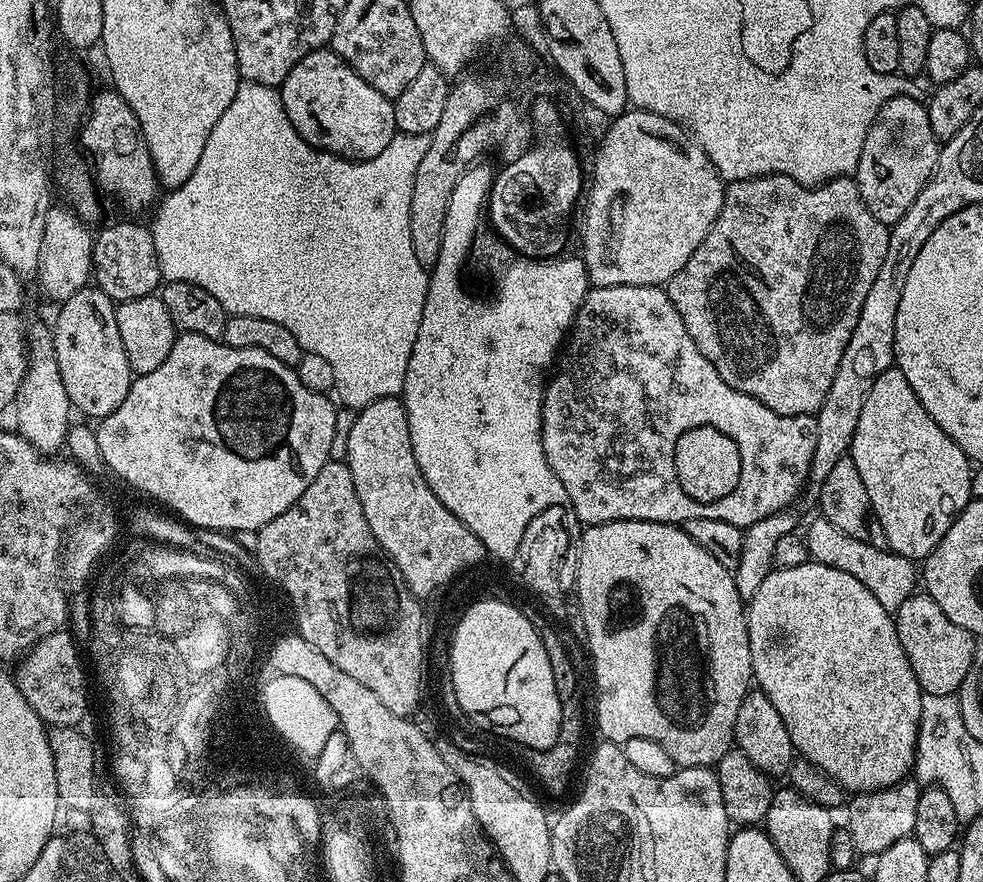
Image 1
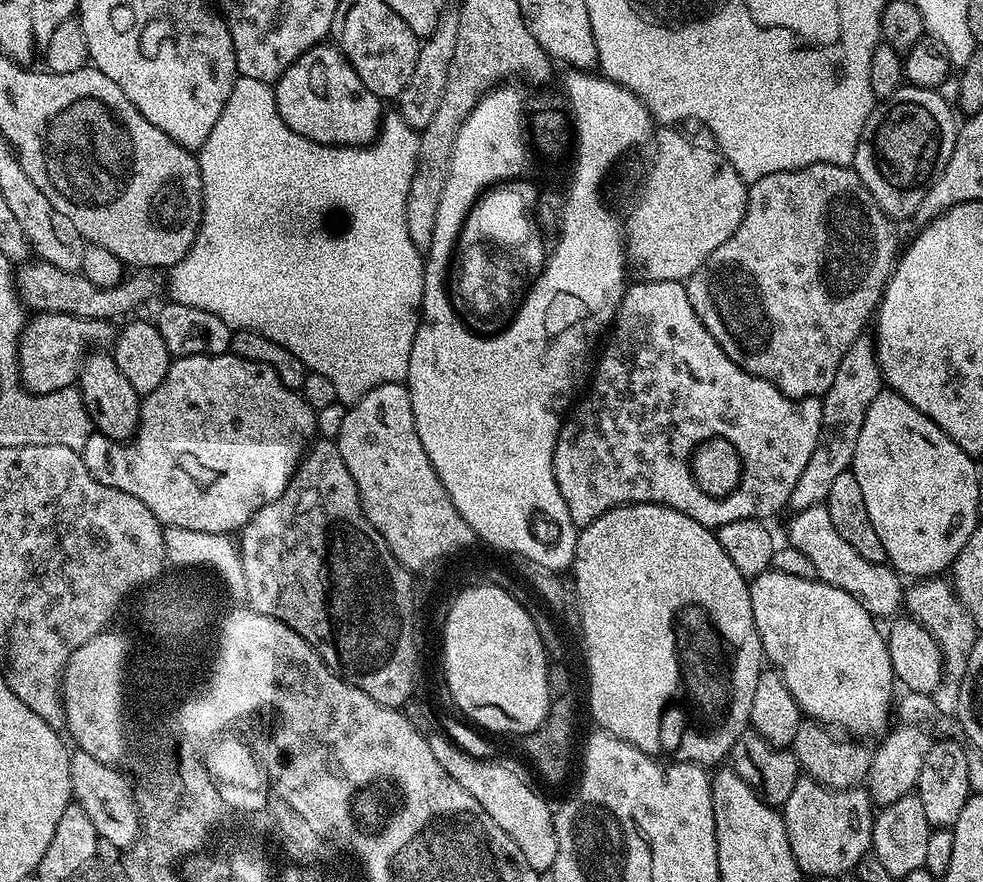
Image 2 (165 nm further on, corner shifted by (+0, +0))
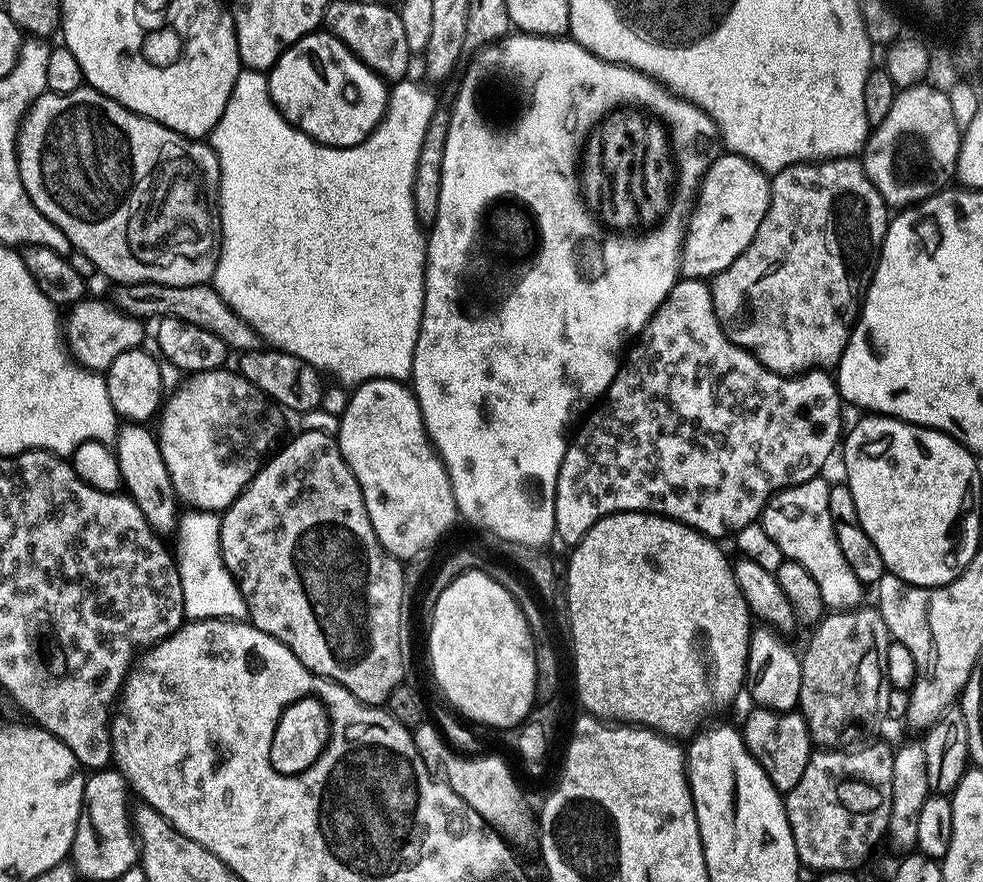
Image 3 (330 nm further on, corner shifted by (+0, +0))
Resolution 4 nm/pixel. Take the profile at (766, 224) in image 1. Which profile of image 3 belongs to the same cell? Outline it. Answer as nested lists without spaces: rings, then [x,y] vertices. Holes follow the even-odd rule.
[[[856,158],[795,164],[775,173],[770,183],[772,186],[770,206],[766,210],[766,218],[762,218],[762,226],[758,226],[758,234],[754,234],[750,246],[746,246],[746,250],[742,250],[742,254],[738,254],[738,258],[734,258],[730,266],[726,266],[726,270],[711,277],[714,314],[718,318],[720,329],[724,331],[726,338],[730,338],[730,342],[734,342],[739,348],[744,348],[755,360],[762,362],[762,366],[766,366],[771,372],[777,372],[779,376],[798,376],[813,370],[835,369],[846,350],[852,328],[860,316],[864,295],[868,292],[872,275],[880,261],[880,251],[884,245],[890,219],[889,205],[884,203],[882,194],[878,194],[874,182],[870,182],[863,163]]]

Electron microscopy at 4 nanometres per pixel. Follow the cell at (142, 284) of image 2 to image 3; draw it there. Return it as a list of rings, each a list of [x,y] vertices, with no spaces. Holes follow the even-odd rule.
[[[142,282],[141,284],[122,284],[115,291],[115,307],[141,321],[152,322],[157,318],[173,316],[182,318],[182,322],[202,326],[202,330],[210,330],[210,334],[218,334],[218,338],[222,338],[222,342],[226,342],[229,349],[236,351],[237,348],[237,353],[243,354],[251,352],[253,348],[261,347],[262,341],[259,334],[245,320],[238,318],[238,314],[234,314],[230,306],[226,306],[226,302],[217,294],[211,283],[198,286],[166,286]]]

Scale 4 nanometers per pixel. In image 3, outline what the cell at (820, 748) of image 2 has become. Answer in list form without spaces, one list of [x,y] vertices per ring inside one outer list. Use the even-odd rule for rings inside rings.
[[[861,606],[850,612],[832,612],[815,625],[808,649],[800,656],[802,690],[798,711],[808,723],[808,733],[813,745],[820,750],[836,750],[847,738],[848,732],[859,724],[876,724],[886,716],[886,650],[890,637],[882,614],[875,607]]]

